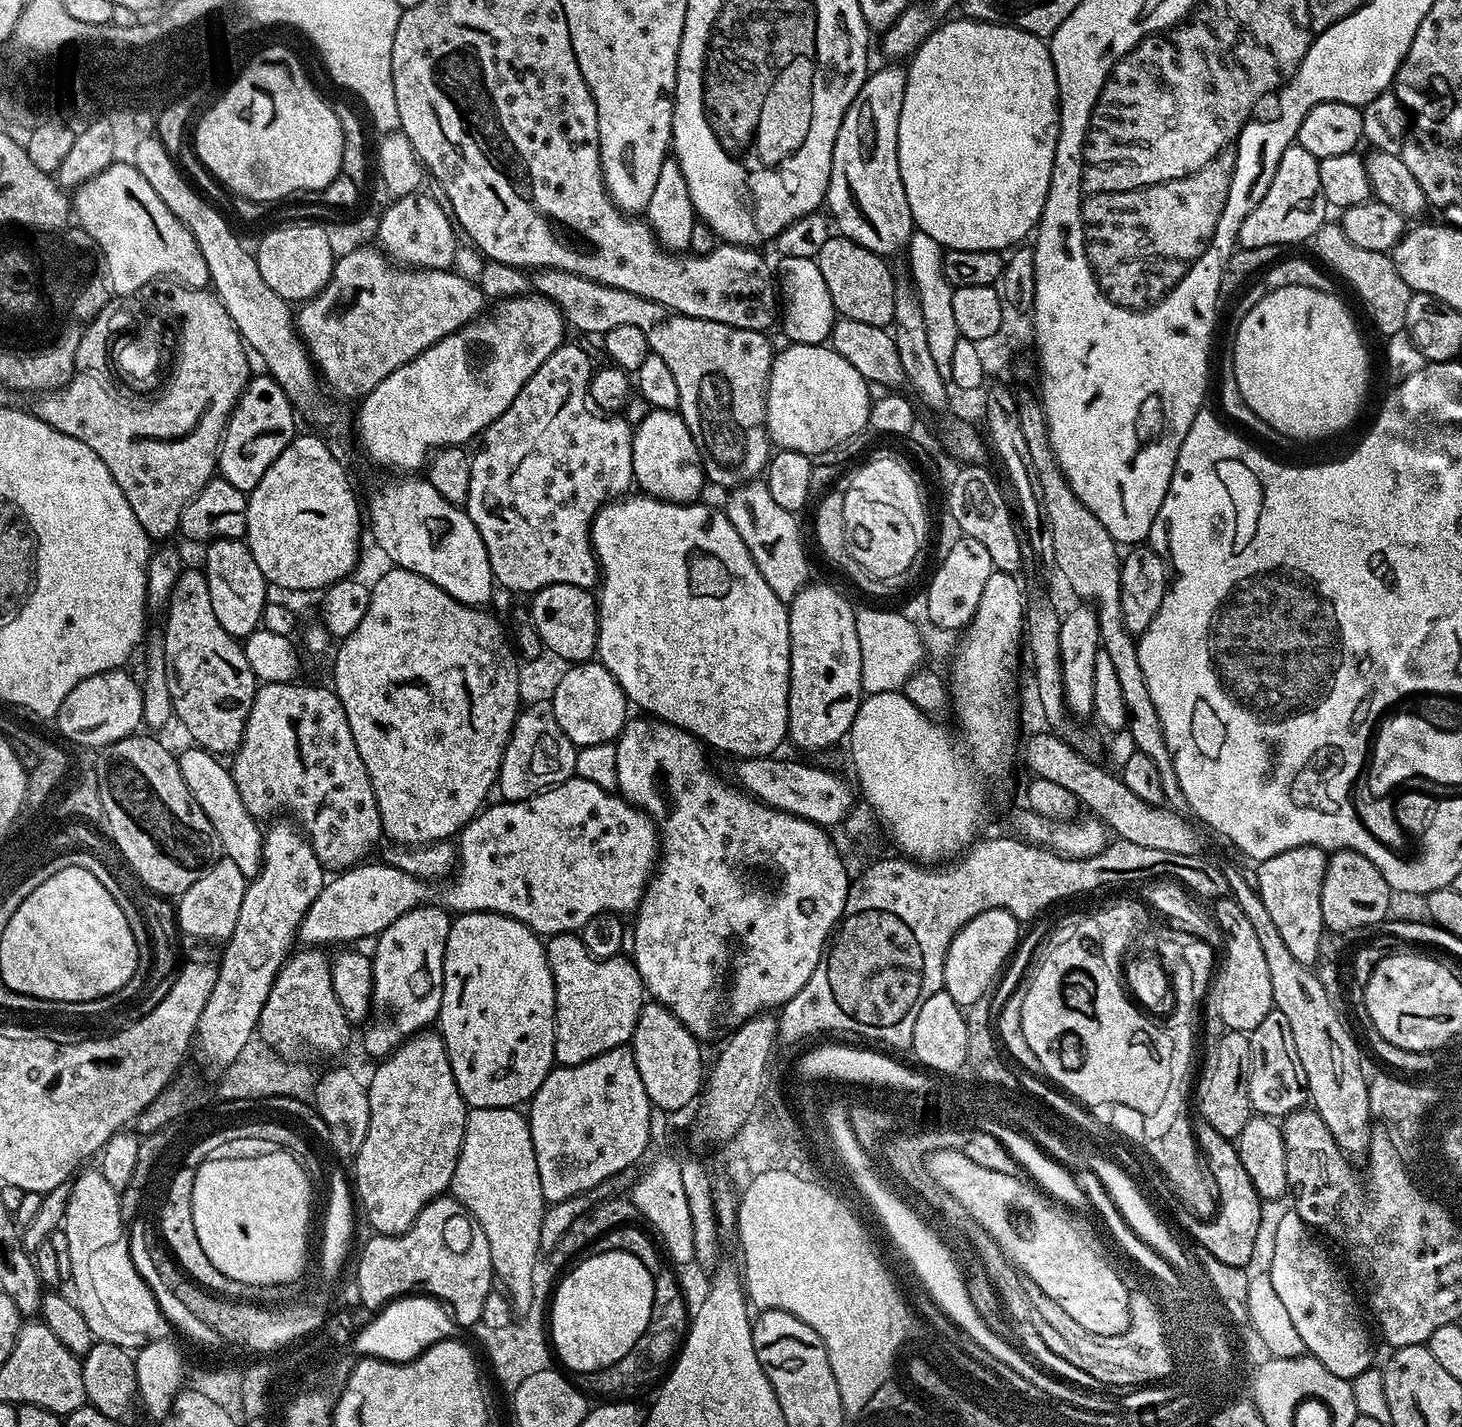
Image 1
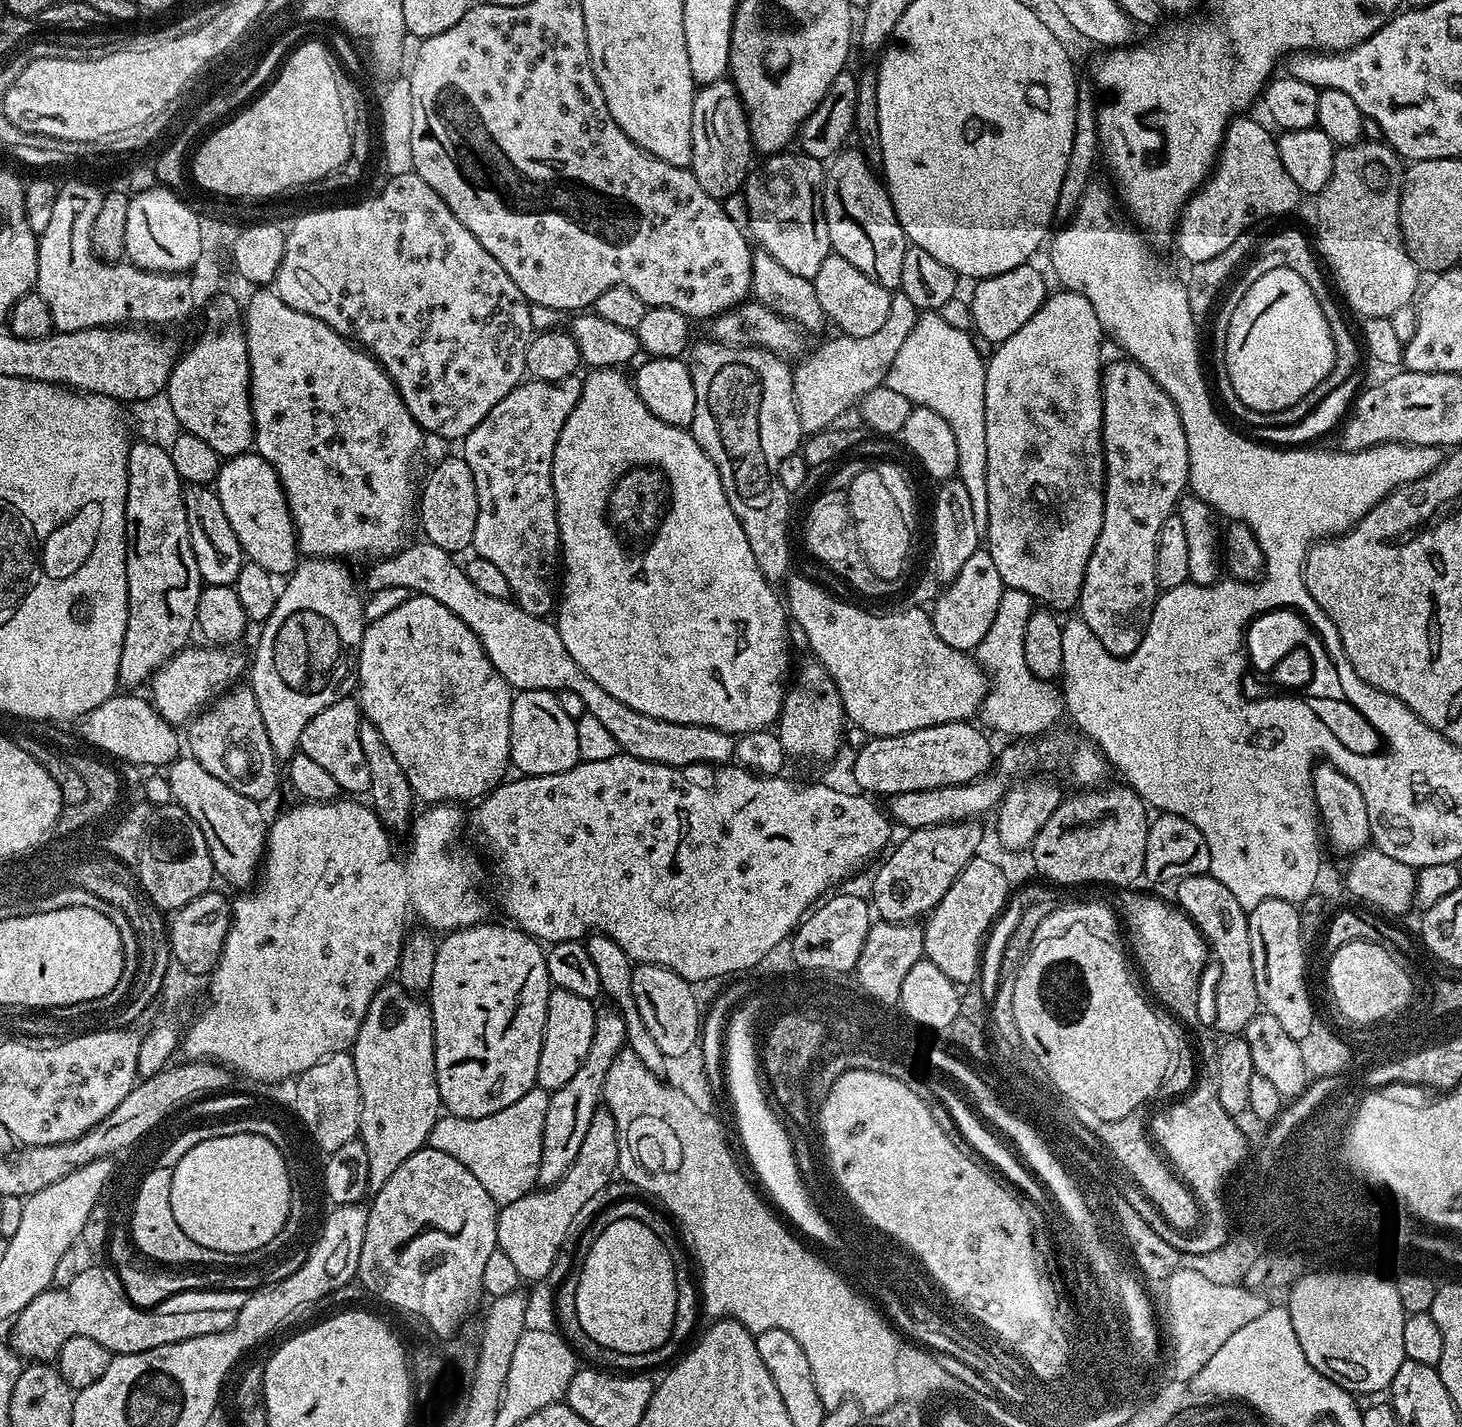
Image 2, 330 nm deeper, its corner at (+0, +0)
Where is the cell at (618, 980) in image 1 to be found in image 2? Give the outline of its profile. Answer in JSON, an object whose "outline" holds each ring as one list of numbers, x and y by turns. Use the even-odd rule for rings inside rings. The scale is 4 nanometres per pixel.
{"outline":[[553,987,548,993,548,1009,546,1010,546,1026,542,1054,538,1062,536,1083,545,1092,551,1094,570,1082,576,1074,587,1054,591,1042,594,1041,595,1024,598,1015,597,1005,591,1000,572,994,570,990]]}

